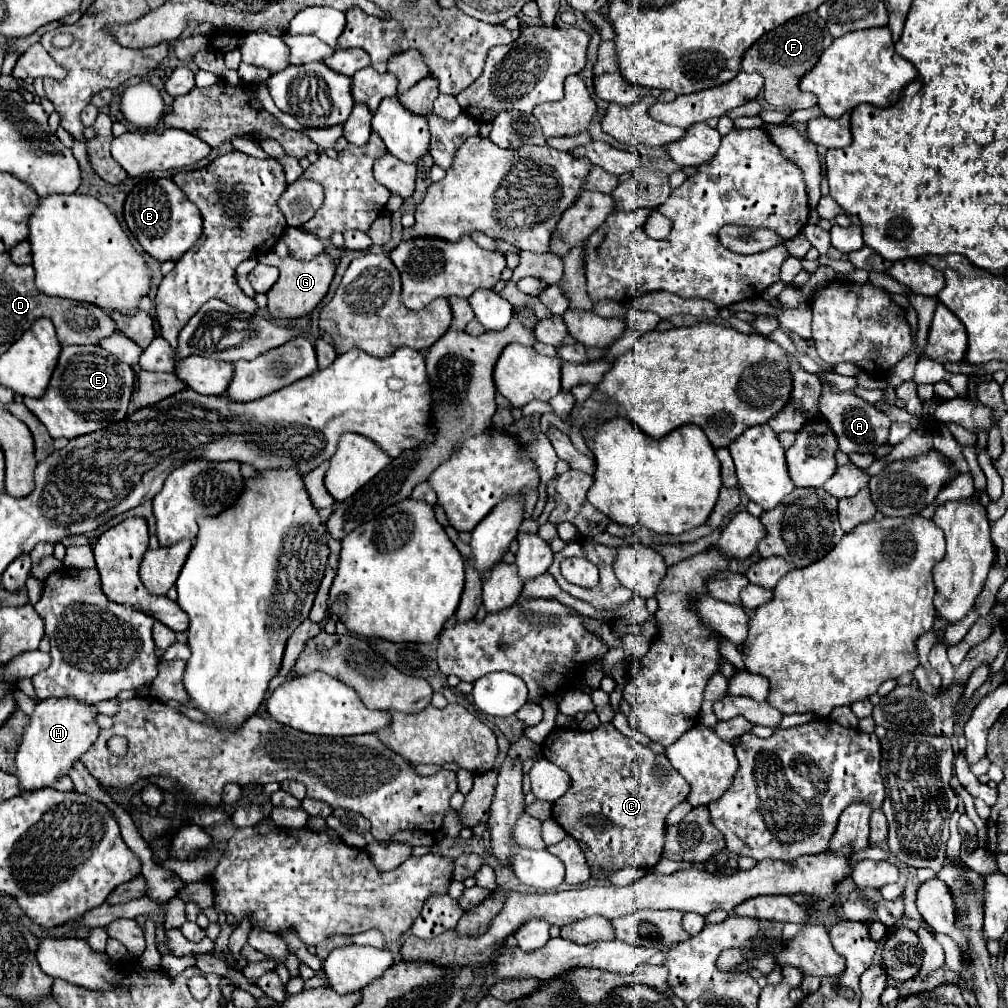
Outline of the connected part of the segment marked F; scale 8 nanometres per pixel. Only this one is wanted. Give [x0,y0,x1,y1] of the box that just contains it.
[742,12,832,112]

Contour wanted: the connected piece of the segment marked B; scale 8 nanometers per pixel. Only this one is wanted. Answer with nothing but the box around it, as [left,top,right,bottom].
[124,178,202,262]

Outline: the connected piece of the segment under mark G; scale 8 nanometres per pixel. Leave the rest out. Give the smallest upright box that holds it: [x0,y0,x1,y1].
[258,252,336,320]

